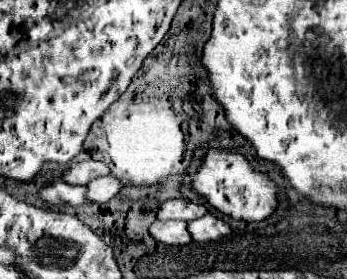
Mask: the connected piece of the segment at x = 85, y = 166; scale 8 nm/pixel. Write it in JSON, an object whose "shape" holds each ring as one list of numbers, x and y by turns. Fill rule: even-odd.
{"shape":[[82,161,72,165,70,169,66,169,62,173,62,181,70,183,70,185,86,185,88,181,96,179,96,177,104,177,108,175,108,167,100,161]]}

